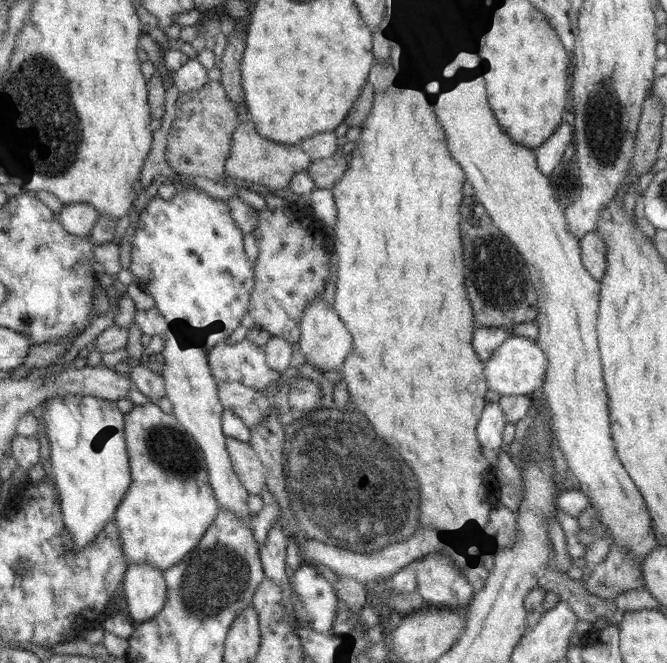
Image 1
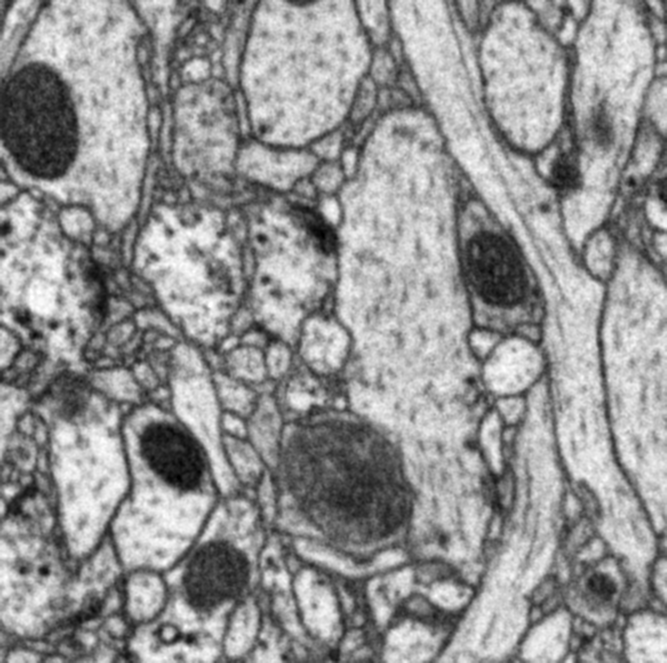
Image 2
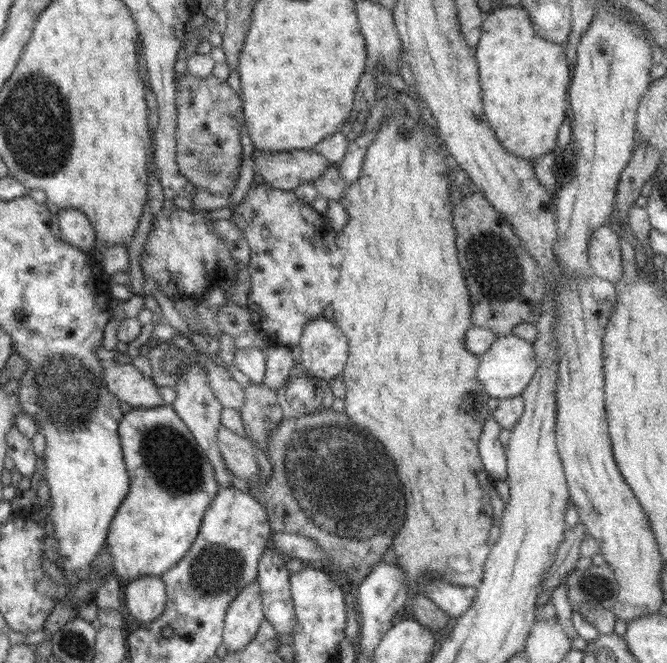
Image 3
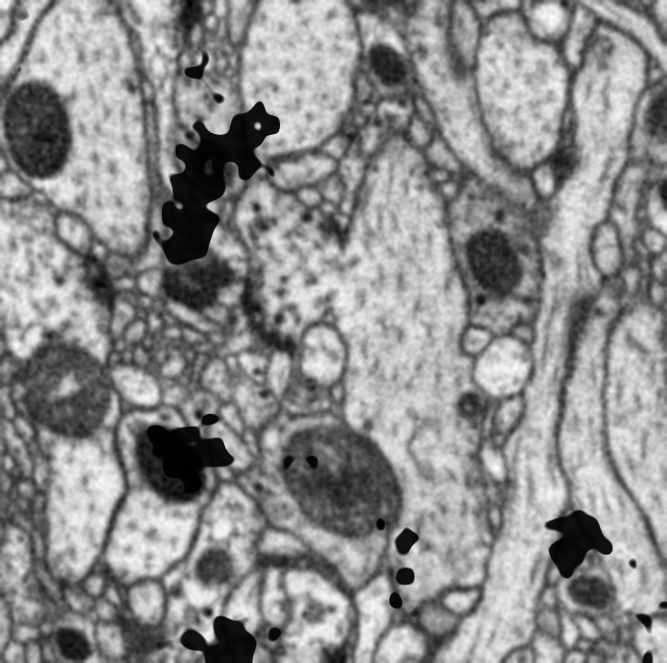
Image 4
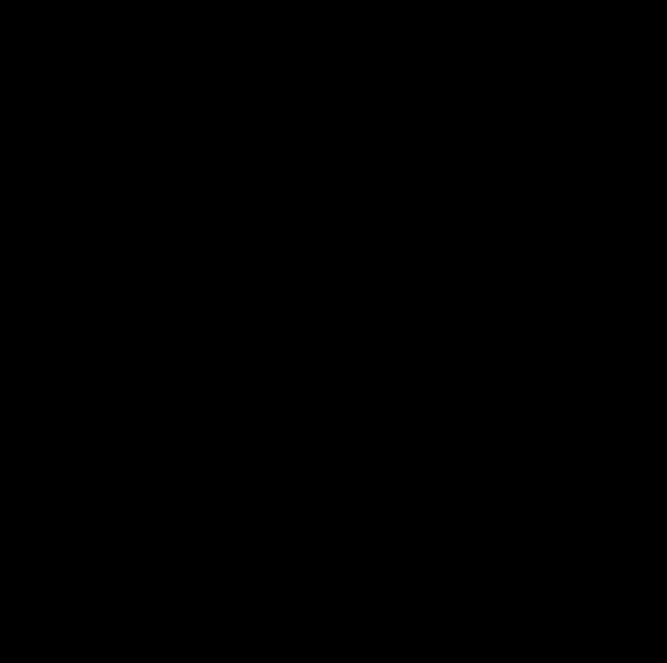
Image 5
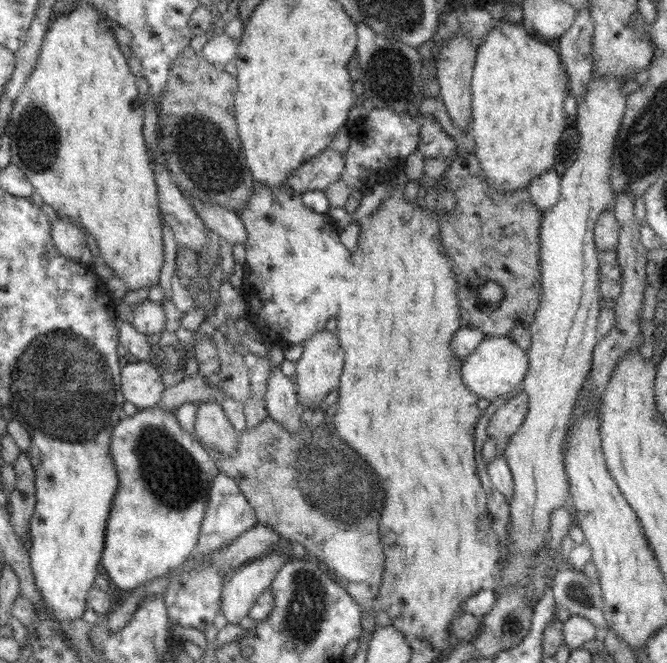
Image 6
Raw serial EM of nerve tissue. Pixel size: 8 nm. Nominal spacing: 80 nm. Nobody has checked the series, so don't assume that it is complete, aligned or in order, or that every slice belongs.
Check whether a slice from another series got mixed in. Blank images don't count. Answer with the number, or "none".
none

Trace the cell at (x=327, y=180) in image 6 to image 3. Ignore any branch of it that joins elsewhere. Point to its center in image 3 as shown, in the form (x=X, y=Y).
(x=285, y=170)

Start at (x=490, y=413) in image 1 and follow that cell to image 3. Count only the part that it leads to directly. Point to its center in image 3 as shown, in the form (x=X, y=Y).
(x=494, y=459)

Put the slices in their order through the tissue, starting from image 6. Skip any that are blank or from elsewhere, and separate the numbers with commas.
6, 4, 3, 2, 1

